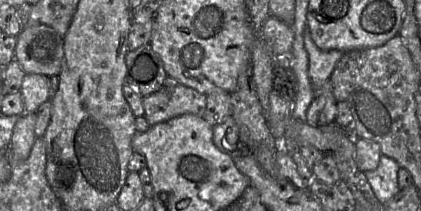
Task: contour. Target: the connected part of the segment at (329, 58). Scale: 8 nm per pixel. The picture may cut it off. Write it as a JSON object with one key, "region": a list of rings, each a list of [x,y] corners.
{"region":[[[305,27],[304,45],[308,53],[308,74],[316,94],[330,80],[332,72],[344,53],[339,50],[321,50],[313,41],[309,28]]]}

